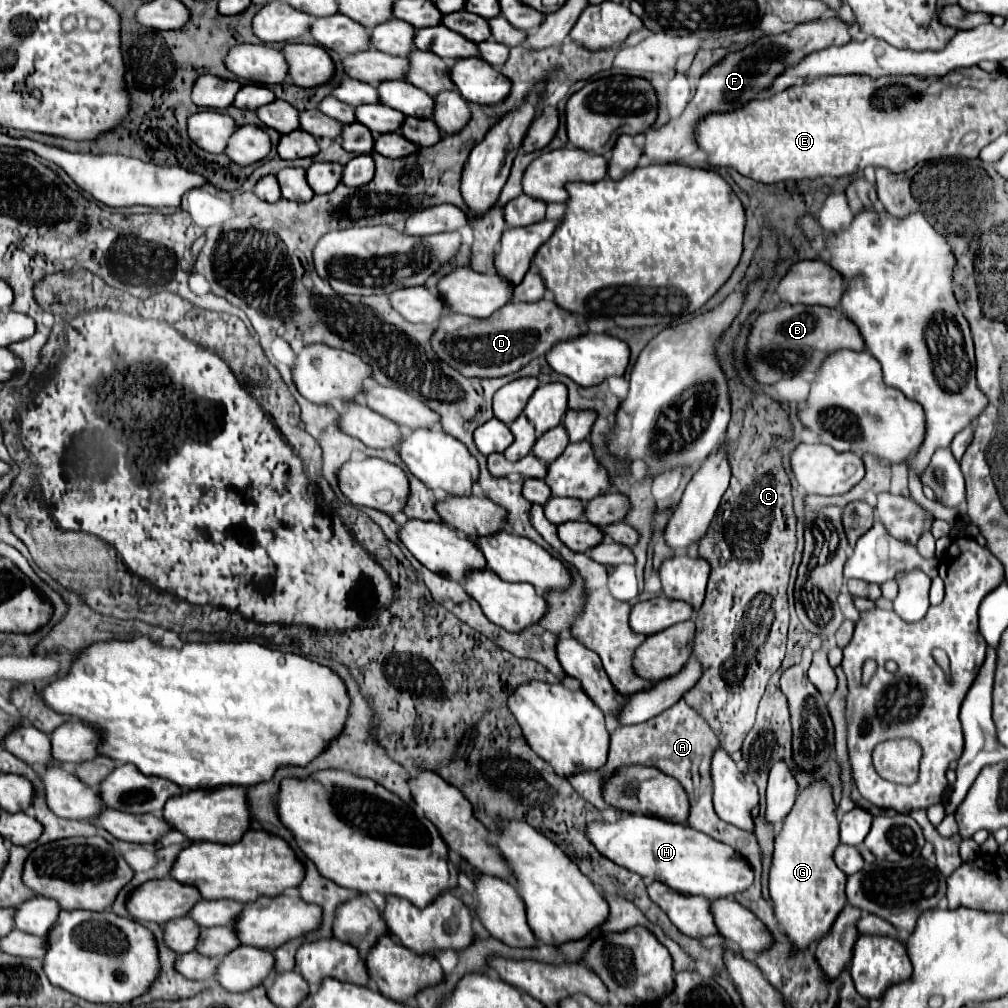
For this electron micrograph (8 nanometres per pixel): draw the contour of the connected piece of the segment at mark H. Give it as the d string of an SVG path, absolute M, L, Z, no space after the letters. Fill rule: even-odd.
M624 813L614 823L588 823L584 835L604 857L614 861L616 865L634 871L640 877L662 881L664 885L680 893L718 899L748 889L754 879L750 865L734 849L684 823L670 823L658 817Z

